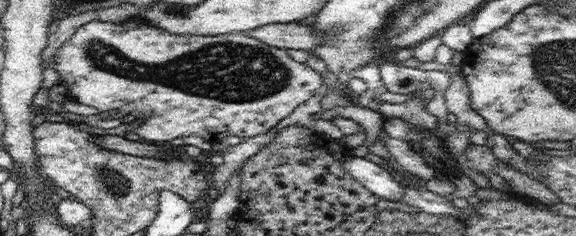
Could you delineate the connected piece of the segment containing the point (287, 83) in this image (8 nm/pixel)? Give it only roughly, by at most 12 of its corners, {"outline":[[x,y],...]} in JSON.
{"outline":[[94,20],[69,99],[151,109],[144,138],[265,133],[324,79],[246,33]]}

